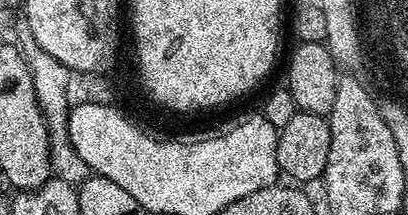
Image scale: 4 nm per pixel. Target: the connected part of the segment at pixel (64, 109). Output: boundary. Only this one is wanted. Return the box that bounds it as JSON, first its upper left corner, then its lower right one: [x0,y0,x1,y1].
[19,33,89,186]

